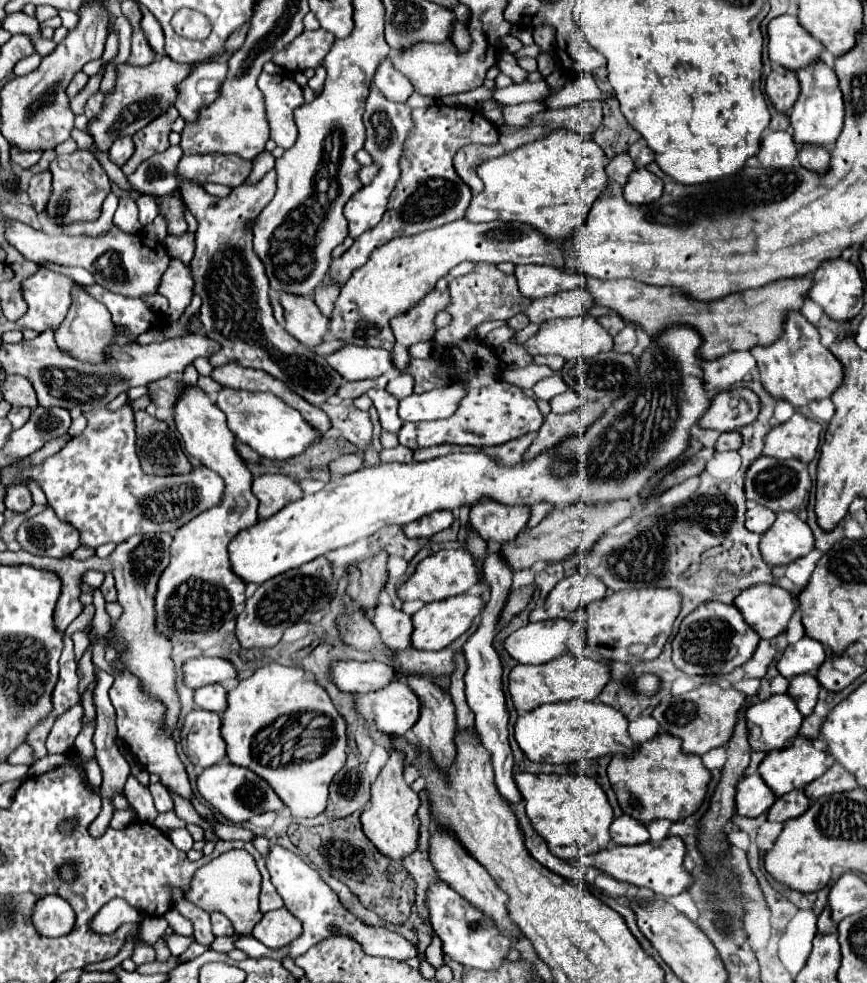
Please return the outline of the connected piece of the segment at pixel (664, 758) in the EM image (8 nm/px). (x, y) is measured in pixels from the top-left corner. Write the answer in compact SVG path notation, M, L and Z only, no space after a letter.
M660 733L652 741L640 745L636 755L628 759L622 755L612 757L608 765L608 779L624 813L636 817L644 825L656 819L668 819L674 823L700 809L708 791L710 771L702 765L698 755L686 755L676 737Z

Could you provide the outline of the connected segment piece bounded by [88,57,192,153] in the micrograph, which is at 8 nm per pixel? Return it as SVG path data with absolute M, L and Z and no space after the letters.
M158 57L158 61L144 67L118 63L114 91L106 95L100 115L88 123L88 133L94 139L94 147L100 153L106 153L118 137L132 137L152 119L162 115L176 101L176 83L180 83L190 73L190 67L192 65L180 65L168 57Z

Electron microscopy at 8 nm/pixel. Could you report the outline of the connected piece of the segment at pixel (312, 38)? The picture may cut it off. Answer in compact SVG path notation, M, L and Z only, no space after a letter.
M324 29L304 31L288 47L278 51L272 57L272 61L278 67L292 73L304 71L304 69L318 69L322 65L322 59L330 51L332 43L334 43L334 35Z

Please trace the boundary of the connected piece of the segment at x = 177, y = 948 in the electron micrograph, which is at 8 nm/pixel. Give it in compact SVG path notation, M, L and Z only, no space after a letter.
M170 935L170 937L166 937L166 943L168 943L170 953L172 953L174 957L182 955L182 953L188 949L188 945L190 945L192 941L194 941L194 939L184 937L184 935Z

